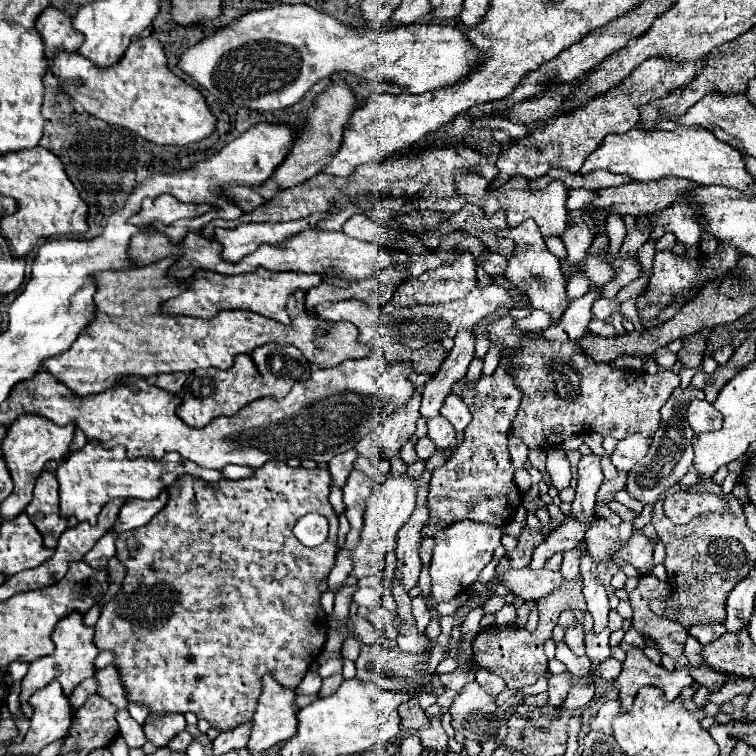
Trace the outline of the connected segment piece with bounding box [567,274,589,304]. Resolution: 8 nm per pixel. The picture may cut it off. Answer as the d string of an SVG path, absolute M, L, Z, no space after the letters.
M581 274L575 276L575 280L569 284L569 292L567 292L567 296L569 296L569 304L571 304L573 300L577 300L579 296L587 294L587 292L589 292L589 288L587 288L587 280L583 280Z

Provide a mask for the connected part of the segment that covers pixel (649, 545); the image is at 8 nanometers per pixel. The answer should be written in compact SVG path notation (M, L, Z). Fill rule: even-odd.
M635 530L633 536L623 544L619 546L611 560L615 564L631 564L639 570L639 574L651 574L653 570L653 548L655 548L655 540L653 538L647 538L643 534L643 530Z

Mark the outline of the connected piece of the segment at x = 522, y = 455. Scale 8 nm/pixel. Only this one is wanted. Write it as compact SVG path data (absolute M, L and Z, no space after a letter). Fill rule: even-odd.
M509 434L509 452L511 452L511 460L513 460L515 468L523 468L525 460L527 460L527 450L529 450L527 444L519 436Z

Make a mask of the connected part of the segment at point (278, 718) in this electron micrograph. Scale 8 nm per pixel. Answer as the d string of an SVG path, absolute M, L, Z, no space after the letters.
M271 674L263 678L263 694L253 716L249 750L267 750L279 742L289 740L297 732L297 712L295 706L297 692L279 684Z

